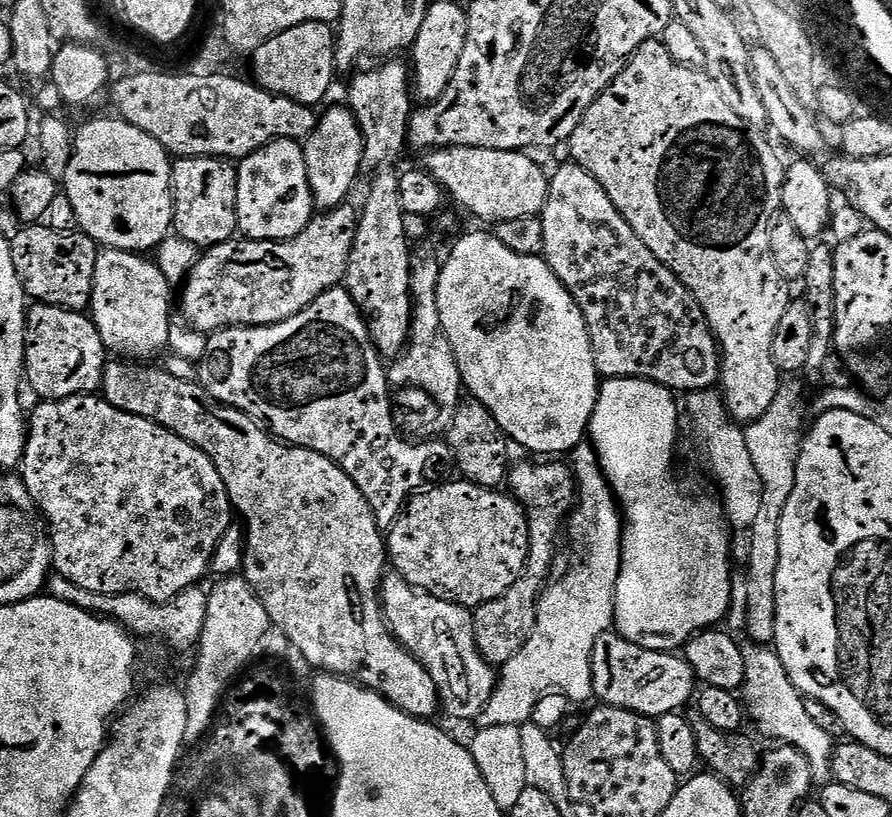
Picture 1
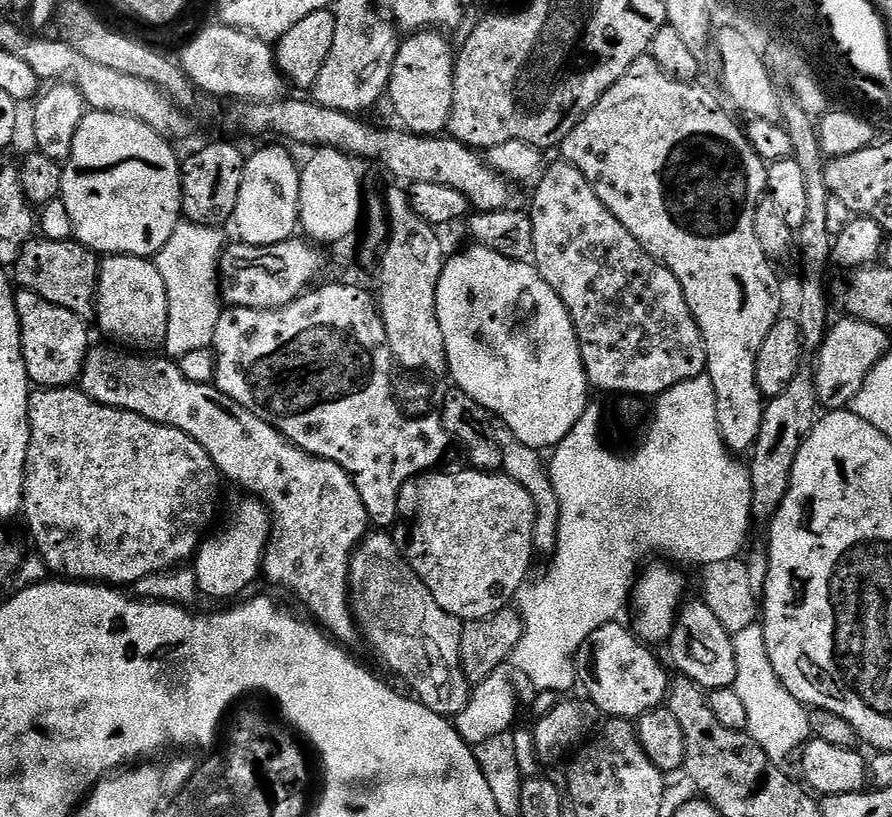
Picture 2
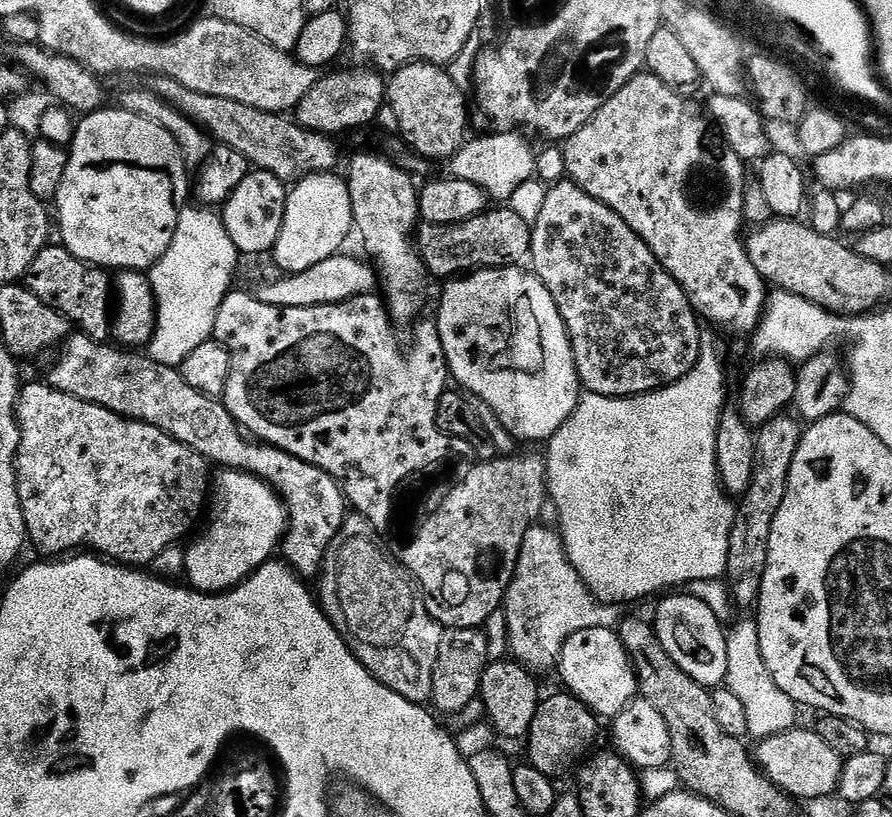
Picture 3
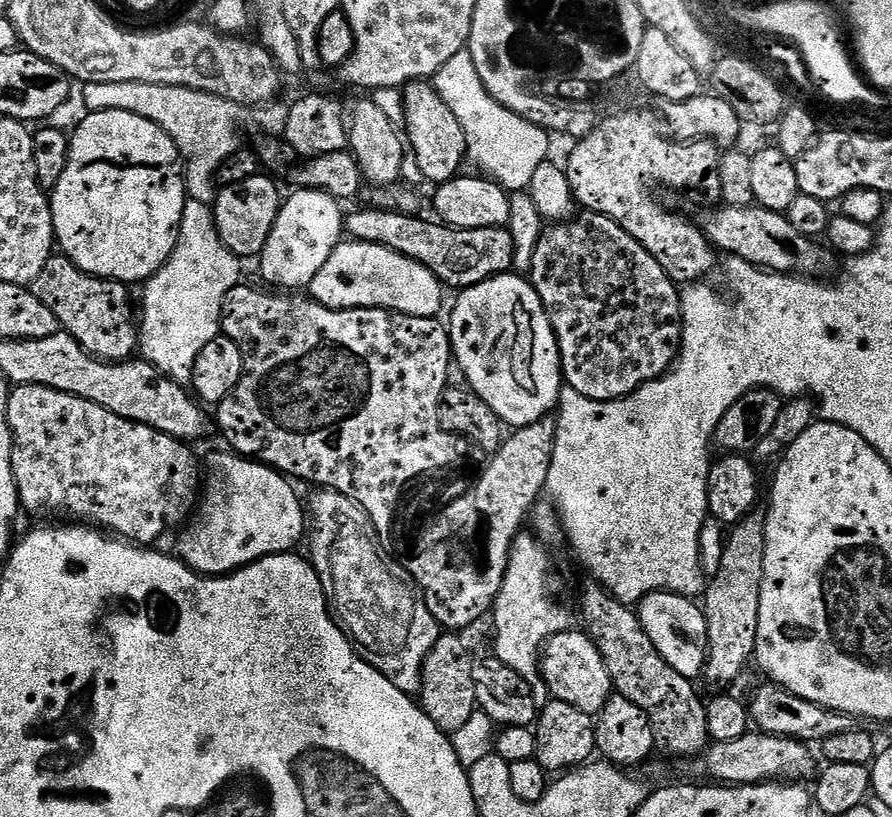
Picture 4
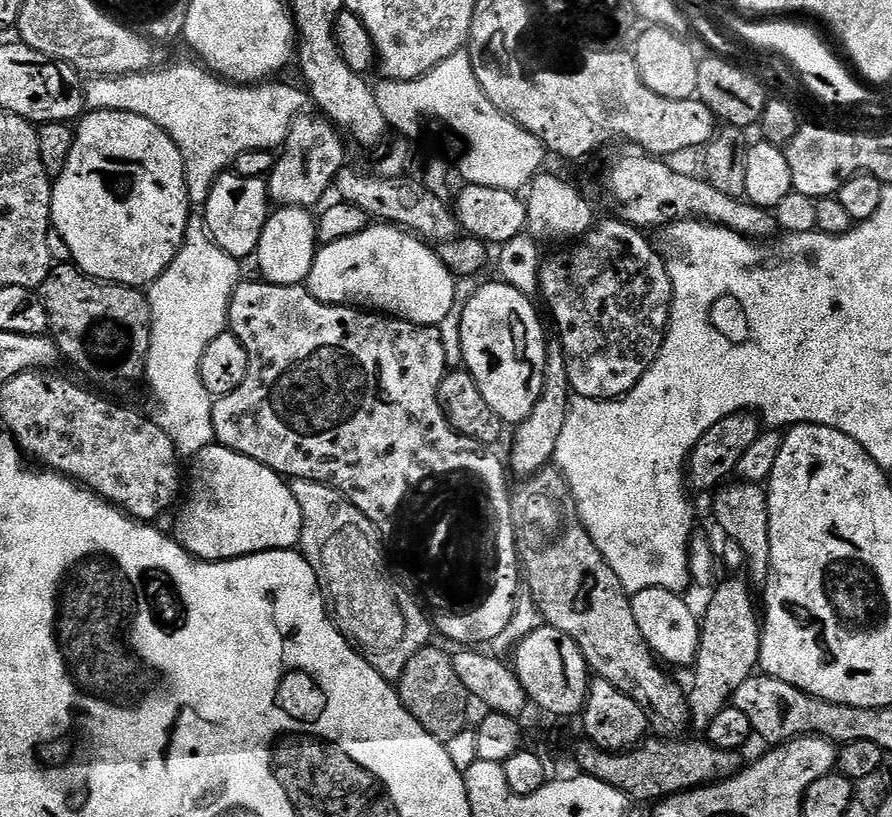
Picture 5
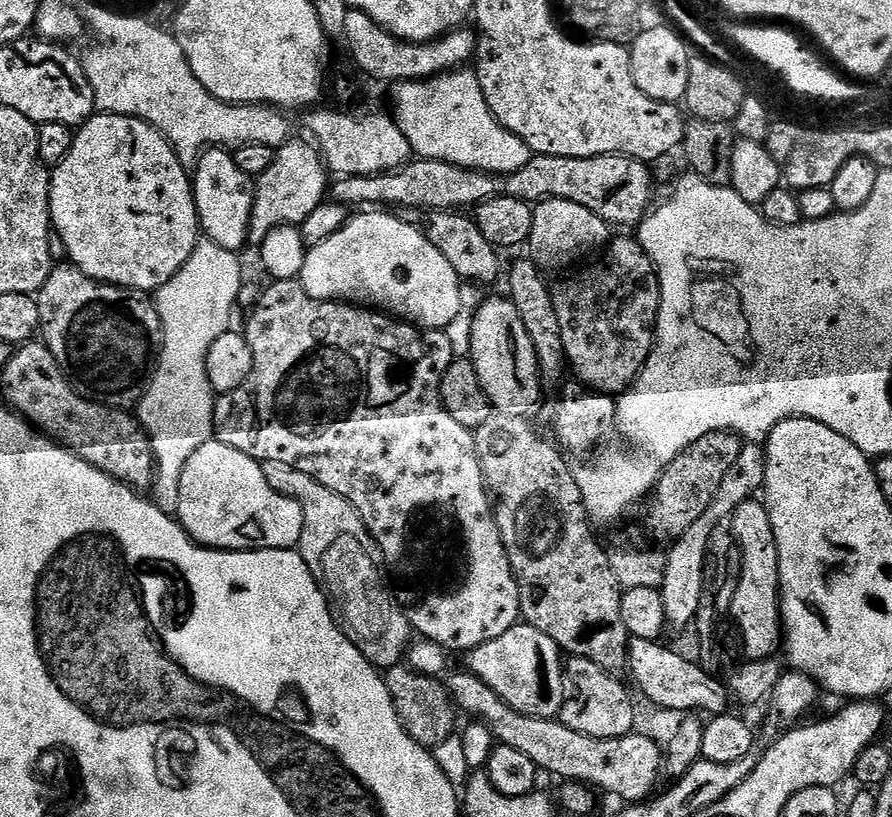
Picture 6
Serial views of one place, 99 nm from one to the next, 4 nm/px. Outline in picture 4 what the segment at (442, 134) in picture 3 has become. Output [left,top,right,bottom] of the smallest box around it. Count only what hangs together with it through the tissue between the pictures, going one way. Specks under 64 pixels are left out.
[402,81,468,186]

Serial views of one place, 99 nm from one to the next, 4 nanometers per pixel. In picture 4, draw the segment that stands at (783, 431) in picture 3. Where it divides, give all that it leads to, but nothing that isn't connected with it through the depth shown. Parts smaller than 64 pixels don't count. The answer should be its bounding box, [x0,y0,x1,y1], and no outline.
[702,510,766,686]

